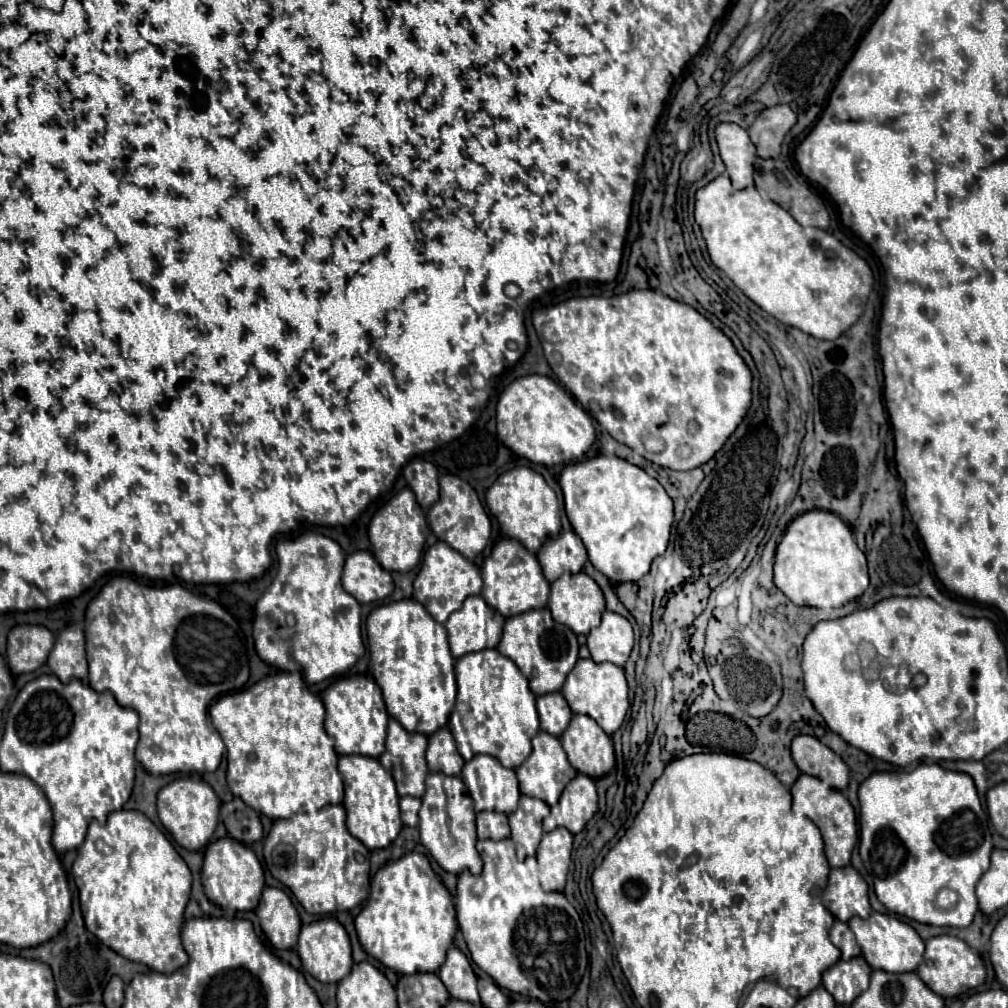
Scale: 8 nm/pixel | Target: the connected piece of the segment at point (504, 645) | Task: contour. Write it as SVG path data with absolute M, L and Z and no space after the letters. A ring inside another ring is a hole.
M540 608L540 610L528 610L524 614L506 620L498 652L506 654L506 658L510 658L528 678L530 690L536 696L542 696L562 688L568 672L574 668L578 660L578 642L576 634L568 626L554 622L548 608Z

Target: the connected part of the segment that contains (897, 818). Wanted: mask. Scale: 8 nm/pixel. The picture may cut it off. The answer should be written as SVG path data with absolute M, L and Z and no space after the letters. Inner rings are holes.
M920 764L918 768L910 770L910 772L876 772L872 776L868 776L858 790L858 800L860 800L860 858L862 864L866 868L866 872L872 878L874 884L874 892L876 898L894 914L906 916L910 920L916 920L920 924L930 924L930 926L956 926L956 928L966 928L974 914L978 912L978 900L974 894L976 882L980 880L980 876L988 870L990 866L990 854L992 854L992 836L990 836L990 822L988 822L988 814L984 812L984 808L980 806L980 798L976 792L976 786L972 782L972 778L968 774L962 772L952 772L952 770L944 770L938 764ZM942 888L950 888L958 894L958 904L950 910L940 910L936 908L936 894Z

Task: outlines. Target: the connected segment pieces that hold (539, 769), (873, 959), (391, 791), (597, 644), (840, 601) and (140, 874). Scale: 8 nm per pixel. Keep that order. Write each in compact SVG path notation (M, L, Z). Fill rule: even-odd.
M538 732L532 738L532 754L528 756L528 760L518 766L516 776L520 782L520 792L538 800L544 800L548 806L554 806L562 794L562 790L566 788L566 784L576 776L578 772L570 766L566 752L562 750L562 744L556 736L546 734L546 732Z
M872 912L870 918L866 920L854 916L848 922L848 926L854 932L862 956L866 958L866 962L870 962L872 970L890 970L892 974L904 974L906 970L916 970L918 964L922 962L922 954L924 954L922 938L914 928L910 928L908 924L904 924L894 916Z
M350 754L340 756L338 760L338 772L344 776L344 802L346 808L346 826L354 838L358 838L368 850L386 848L400 832L402 820L400 820L400 806L398 806L398 794L394 780L390 778L390 772L370 756Z
M606 610L602 614L602 624L588 634L588 650L596 664L612 662L616 666L624 666L634 644L634 634L630 622Z
M810 510L794 518L784 532L774 562L776 588L798 606L840 608L860 598L868 588L866 556L856 546L850 528L826 510Z
M118 810L110 814L106 826L98 824L88 832L86 842L78 848L72 874L80 890L80 904L86 928L102 944L110 946L116 954L122 954L132 962L146 964L148 968L160 974L172 974L178 968L186 966L188 954L182 948L180 930L184 924L184 908L190 900L192 874L186 862L178 856L178 852L172 848L166 836L152 824L150 818L146 818L138 810ZM96 840L104 840L112 848L112 854L98 852Z

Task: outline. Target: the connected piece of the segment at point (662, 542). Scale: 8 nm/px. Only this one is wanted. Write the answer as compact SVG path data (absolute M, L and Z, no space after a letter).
M596 456L566 466L560 474L560 488L572 530L582 538L592 566L612 584L640 580L652 560L664 554L674 506L660 482L642 468L616 456Z

